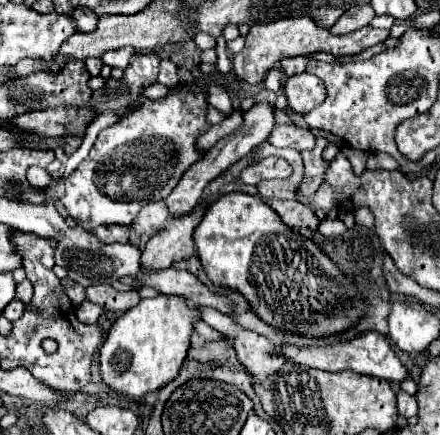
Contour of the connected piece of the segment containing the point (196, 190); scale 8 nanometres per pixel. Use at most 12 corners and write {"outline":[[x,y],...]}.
{"outline":[[266,102],[242,110],[242,128],[216,142],[166,198],[172,216],[190,212],[228,166],[270,136]]}

